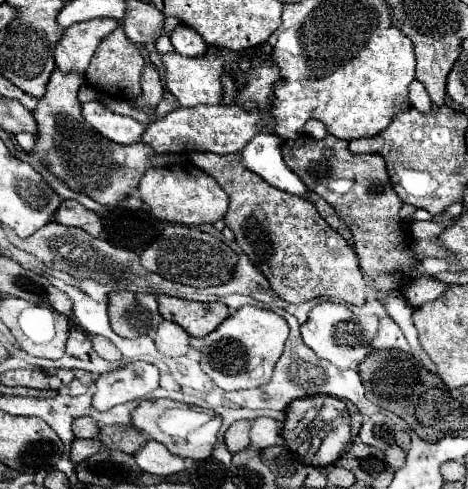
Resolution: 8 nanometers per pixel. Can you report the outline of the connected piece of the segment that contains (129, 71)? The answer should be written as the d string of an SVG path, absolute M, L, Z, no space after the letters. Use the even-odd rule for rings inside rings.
M119 26L115 32L111 32L107 38L101 40L99 48L95 50L89 68L85 70L85 80L91 88L95 88L101 94L107 94L115 100L131 100L137 94L141 94L141 86L139 86L139 78L145 66L145 58L143 52L129 42L129 38L125 36L123 28Z

